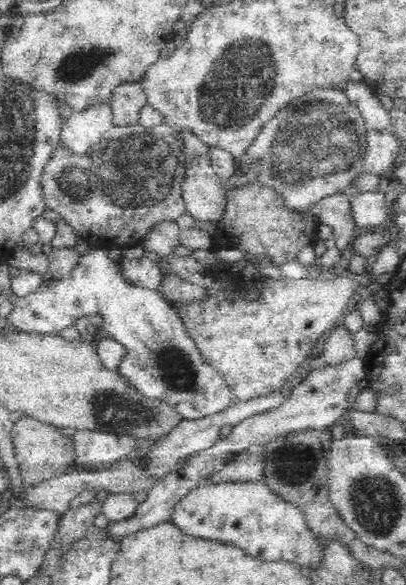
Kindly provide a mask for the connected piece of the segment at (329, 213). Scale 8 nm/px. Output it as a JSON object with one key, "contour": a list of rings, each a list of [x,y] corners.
{"contour":[[[337,192],[311,206],[311,212],[316,216],[317,223],[328,224],[334,232],[336,247],[343,250],[357,236],[357,223],[350,209],[351,193]]]}

